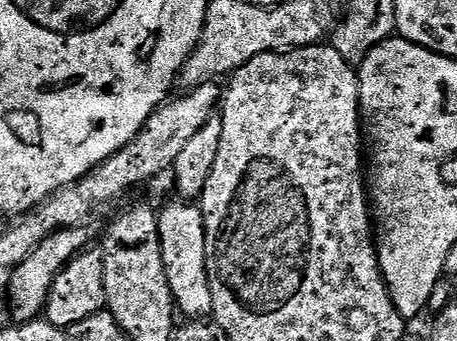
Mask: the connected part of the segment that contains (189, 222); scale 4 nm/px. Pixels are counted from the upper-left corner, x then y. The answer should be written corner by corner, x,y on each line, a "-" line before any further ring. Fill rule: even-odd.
177,202
158,212
160,246
164,258
164,274
172,290
174,307
194,322
202,322
213,313
212,286
208,286
206,269
206,227
201,207
194,202

